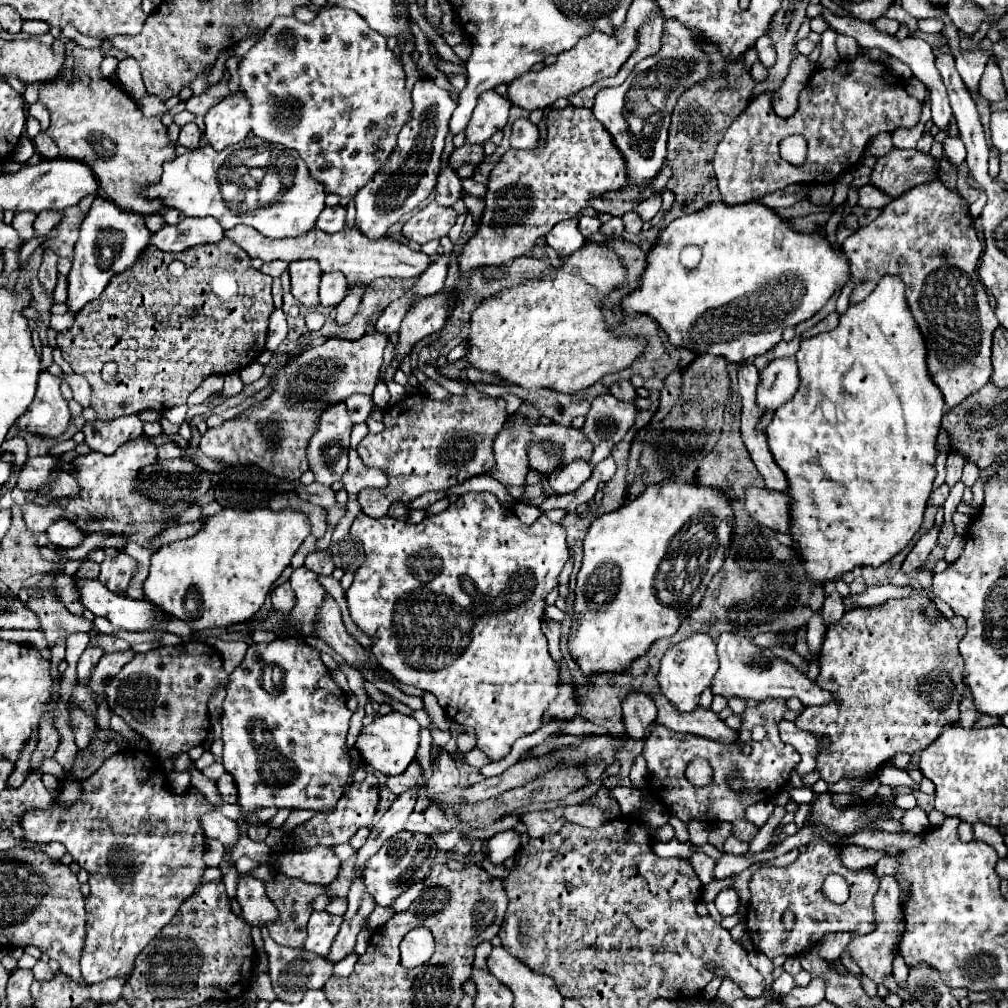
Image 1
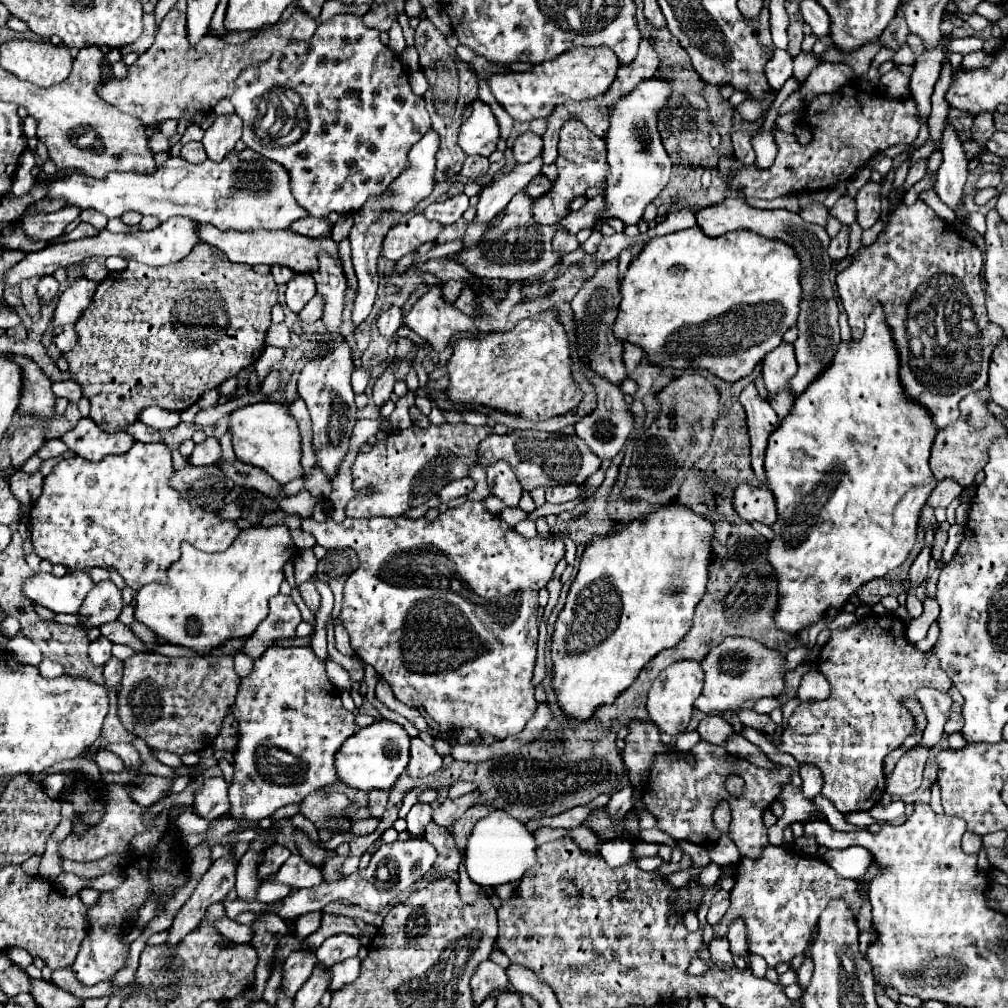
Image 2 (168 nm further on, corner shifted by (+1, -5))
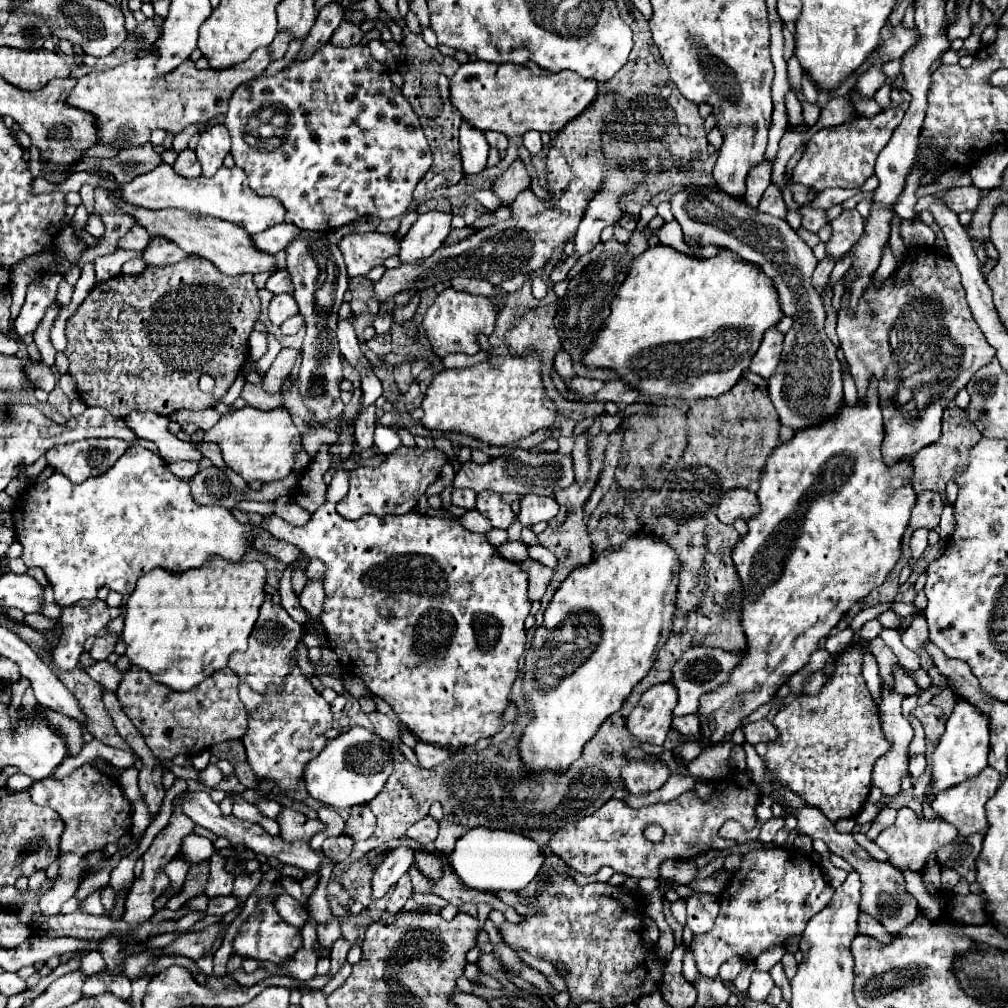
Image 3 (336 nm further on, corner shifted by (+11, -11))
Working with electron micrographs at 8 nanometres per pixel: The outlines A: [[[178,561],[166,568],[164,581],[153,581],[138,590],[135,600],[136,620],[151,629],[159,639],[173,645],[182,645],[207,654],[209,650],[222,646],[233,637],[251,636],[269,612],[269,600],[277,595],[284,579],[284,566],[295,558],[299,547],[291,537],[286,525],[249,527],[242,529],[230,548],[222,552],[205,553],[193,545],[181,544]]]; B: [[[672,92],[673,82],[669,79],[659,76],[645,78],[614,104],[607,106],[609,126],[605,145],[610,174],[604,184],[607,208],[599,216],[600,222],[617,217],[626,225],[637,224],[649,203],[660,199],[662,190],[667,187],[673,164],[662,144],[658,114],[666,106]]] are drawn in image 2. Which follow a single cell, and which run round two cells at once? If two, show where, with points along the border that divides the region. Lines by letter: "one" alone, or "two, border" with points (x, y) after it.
A: one
B: one

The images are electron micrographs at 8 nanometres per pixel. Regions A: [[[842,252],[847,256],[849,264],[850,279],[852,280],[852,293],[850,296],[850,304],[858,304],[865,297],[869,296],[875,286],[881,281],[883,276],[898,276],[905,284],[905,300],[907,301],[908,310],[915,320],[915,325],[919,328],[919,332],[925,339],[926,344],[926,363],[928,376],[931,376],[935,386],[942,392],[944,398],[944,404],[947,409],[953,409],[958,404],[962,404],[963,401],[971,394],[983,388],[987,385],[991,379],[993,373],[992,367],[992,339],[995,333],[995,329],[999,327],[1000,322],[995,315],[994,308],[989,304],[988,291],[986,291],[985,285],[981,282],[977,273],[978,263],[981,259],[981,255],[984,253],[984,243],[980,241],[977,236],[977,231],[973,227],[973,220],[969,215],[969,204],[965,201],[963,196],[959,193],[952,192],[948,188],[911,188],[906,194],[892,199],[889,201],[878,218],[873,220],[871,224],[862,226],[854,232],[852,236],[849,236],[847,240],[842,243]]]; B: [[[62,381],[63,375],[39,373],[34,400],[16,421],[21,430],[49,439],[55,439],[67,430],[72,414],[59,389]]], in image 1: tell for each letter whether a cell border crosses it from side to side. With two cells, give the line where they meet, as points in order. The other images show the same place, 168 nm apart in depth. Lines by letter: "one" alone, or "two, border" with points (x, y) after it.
A: one
B: one

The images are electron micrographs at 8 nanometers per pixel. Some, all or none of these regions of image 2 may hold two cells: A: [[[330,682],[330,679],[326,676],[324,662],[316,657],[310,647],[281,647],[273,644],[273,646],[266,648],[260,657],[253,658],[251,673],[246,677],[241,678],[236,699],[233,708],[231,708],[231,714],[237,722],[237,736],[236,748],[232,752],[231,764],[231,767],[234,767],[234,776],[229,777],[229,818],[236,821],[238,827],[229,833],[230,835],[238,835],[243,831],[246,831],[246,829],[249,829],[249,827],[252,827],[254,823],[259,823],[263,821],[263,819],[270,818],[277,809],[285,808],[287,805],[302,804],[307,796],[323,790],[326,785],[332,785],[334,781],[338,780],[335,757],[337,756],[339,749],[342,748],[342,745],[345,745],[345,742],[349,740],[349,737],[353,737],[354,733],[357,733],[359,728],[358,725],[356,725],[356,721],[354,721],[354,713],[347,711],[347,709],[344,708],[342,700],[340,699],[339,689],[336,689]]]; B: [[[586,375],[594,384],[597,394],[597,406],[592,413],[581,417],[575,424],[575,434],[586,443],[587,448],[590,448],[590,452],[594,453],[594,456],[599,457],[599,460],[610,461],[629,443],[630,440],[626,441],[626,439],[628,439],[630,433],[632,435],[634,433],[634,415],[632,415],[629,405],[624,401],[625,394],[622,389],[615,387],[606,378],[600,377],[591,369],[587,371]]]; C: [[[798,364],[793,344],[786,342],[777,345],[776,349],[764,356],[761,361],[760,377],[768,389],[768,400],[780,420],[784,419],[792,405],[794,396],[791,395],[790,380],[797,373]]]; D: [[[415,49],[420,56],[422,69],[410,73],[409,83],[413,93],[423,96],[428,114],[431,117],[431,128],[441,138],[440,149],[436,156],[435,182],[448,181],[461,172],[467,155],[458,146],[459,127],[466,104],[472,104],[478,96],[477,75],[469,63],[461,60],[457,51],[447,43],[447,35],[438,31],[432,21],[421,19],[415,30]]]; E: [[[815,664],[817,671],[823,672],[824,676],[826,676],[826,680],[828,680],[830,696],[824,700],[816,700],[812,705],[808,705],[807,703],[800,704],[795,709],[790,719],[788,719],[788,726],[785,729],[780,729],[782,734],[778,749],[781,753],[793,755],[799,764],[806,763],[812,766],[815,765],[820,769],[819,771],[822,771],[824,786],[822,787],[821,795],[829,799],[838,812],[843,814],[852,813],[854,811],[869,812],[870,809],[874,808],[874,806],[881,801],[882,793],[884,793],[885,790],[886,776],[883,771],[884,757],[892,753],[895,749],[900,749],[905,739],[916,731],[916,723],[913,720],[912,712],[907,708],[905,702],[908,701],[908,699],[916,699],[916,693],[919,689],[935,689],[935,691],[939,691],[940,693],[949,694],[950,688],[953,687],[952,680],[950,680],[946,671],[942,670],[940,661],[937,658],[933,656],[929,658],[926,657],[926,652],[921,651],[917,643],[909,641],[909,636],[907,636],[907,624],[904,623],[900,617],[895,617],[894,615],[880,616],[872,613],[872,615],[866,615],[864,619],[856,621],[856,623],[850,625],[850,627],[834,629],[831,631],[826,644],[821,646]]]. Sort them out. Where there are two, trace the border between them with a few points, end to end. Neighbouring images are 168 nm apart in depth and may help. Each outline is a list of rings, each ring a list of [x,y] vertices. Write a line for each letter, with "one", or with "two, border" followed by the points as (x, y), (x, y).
A: one
B: one
C: two, border (790, 392), (788, 390), (778, 390), (769, 399)
D: two, border (421, 69), (428, 86), (423, 96)
E: one

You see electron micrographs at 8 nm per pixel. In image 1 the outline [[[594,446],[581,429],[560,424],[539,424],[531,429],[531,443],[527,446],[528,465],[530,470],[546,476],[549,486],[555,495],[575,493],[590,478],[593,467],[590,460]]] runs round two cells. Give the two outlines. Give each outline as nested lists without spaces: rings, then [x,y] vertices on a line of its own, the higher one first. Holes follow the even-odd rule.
[[[539,424],[531,429],[531,443],[527,446],[530,470],[548,476],[568,466],[574,460],[590,463],[594,446],[581,429],[560,424]]]
[[[574,460],[558,472],[546,476],[555,495],[575,493],[590,478],[593,467],[586,460]]]

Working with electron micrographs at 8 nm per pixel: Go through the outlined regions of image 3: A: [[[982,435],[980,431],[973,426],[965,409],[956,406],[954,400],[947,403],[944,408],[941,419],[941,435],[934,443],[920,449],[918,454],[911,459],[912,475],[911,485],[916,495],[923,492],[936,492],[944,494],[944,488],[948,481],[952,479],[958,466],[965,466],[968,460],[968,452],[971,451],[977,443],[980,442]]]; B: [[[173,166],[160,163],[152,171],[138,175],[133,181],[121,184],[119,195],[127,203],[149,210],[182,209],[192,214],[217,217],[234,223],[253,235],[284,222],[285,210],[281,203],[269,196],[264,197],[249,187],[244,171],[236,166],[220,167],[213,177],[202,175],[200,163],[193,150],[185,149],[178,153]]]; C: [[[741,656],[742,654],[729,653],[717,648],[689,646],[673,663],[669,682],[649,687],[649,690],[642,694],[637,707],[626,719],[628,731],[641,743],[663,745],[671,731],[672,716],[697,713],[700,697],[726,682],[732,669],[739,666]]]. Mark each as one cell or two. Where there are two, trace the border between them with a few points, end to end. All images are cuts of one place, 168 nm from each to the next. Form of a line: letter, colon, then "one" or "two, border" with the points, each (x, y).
A: one
B: two, border (173, 166), (172, 168), (177, 174), (181, 174), (186, 178), (194, 178), (201, 175)
C: two, border (668, 682), (675, 688), (677, 695), (676, 704), (672, 710), (673, 714)

